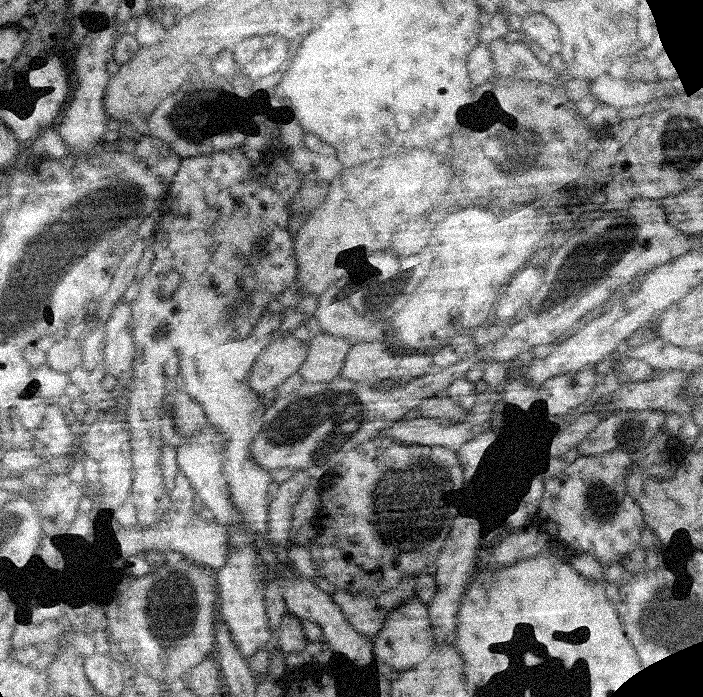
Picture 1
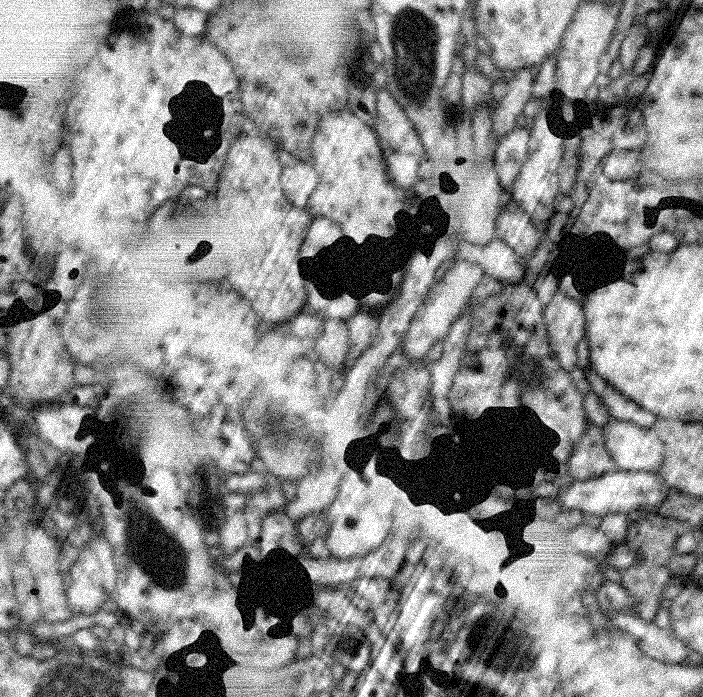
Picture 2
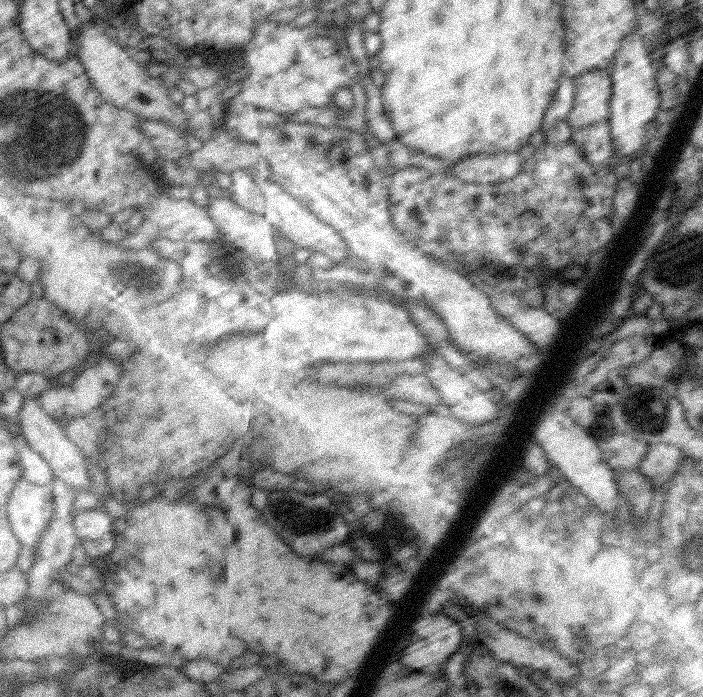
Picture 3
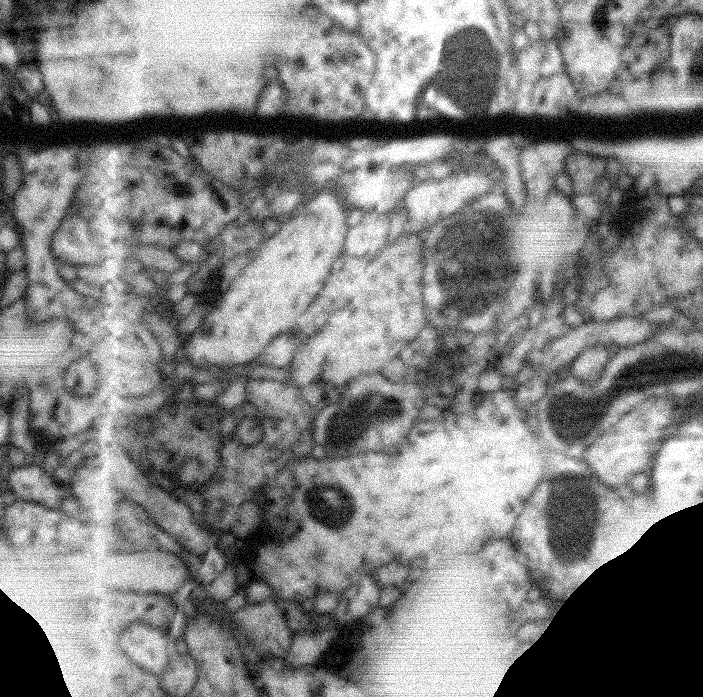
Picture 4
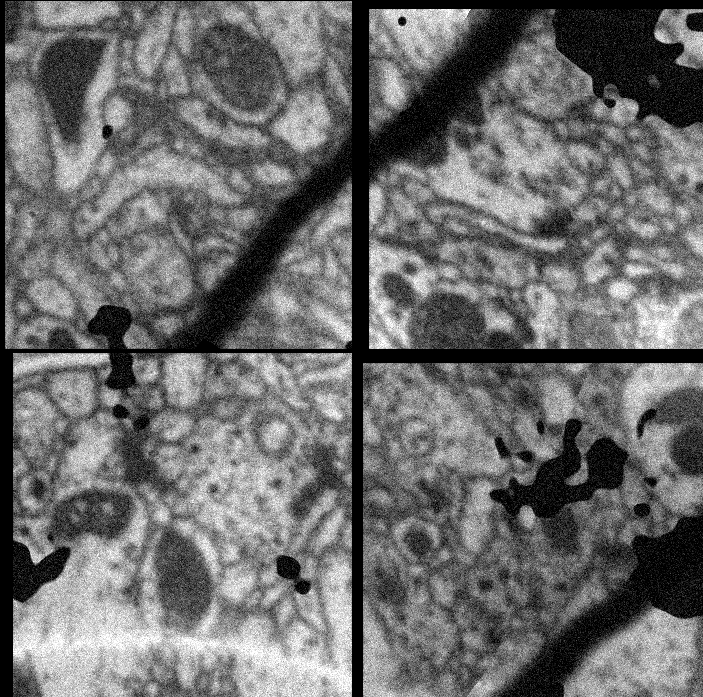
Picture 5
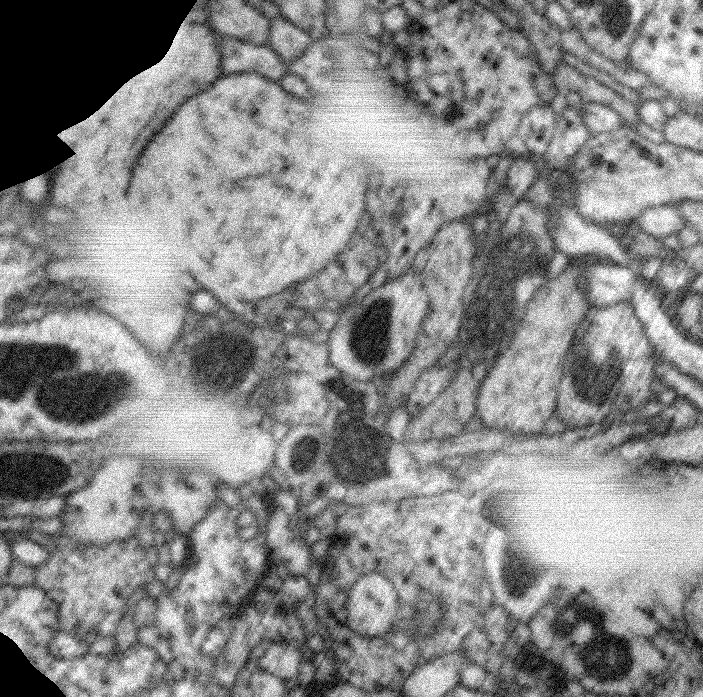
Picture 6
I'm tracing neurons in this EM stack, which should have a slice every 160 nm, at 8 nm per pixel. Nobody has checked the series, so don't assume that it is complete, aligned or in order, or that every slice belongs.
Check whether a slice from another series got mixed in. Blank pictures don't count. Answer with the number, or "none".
none

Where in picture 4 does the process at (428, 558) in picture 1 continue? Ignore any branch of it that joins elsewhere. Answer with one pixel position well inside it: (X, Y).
(325, 72)

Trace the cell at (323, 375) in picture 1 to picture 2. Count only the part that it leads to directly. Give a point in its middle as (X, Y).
(332, 345)

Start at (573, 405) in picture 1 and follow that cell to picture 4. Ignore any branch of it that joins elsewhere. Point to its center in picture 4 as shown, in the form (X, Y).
(73, 243)

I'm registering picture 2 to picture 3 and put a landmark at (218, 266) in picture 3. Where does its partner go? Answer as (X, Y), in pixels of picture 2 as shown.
(444, 128)

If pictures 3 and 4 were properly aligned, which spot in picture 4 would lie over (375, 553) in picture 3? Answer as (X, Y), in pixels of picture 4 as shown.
(433, 400)

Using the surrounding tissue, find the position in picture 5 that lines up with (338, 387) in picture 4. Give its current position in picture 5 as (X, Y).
(214, 581)

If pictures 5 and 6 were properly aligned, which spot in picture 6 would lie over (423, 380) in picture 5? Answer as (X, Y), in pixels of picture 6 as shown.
(211, 566)

